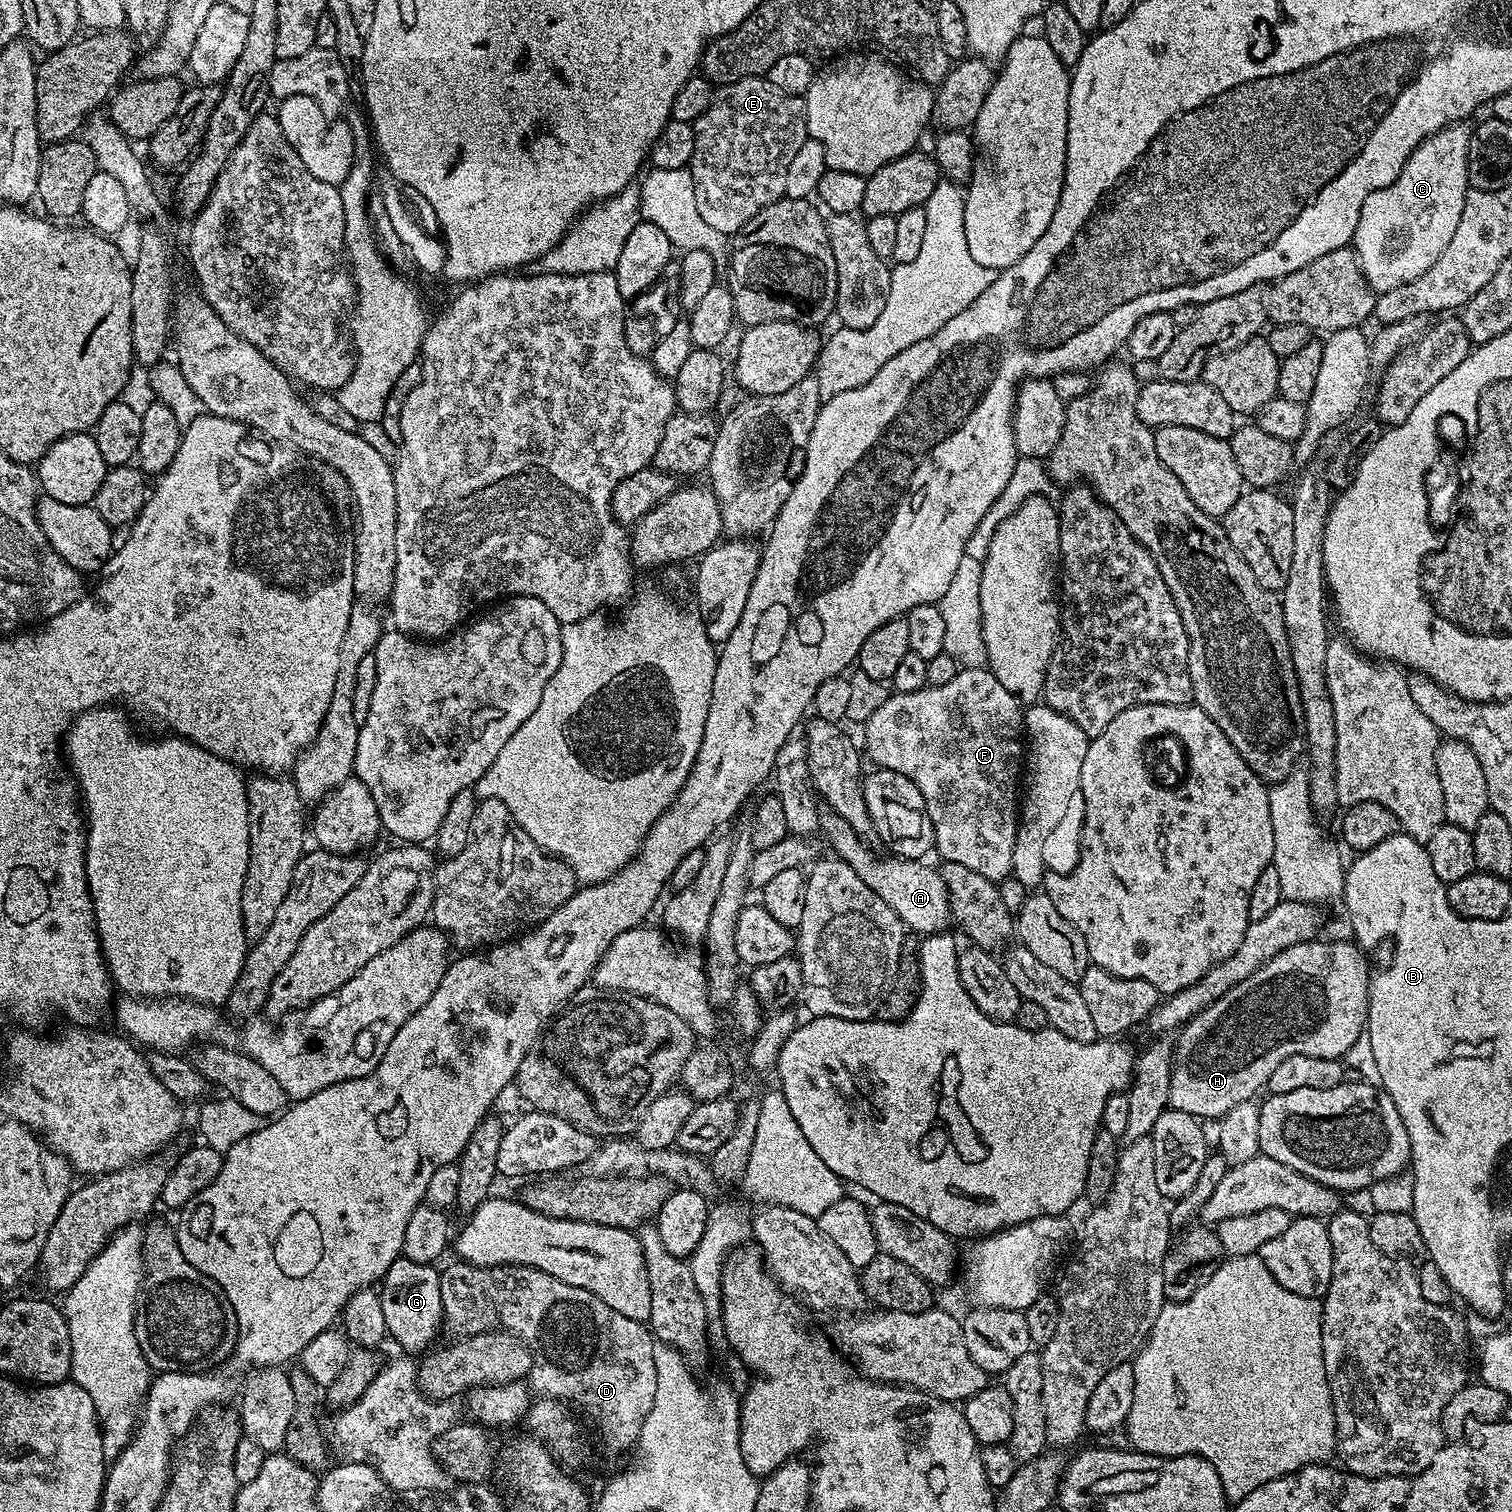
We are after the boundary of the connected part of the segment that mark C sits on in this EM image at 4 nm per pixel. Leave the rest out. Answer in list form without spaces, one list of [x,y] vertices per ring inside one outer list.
[[[1467,123],[1450,124],[1414,149],[1398,178],[1382,190],[1374,190],[1362,202],[1362,214],[1350,241],[1360,260],[1360,269],[1372,291],[1394,290],[1414,278],[1422,278],[1446,250],[1462,219],[1468,182],[1468,147],[1472,128]]]

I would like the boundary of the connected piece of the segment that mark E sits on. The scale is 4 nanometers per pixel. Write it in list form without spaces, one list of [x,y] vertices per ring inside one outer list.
[[[764,76],[742,78],[738,82],[721,84],[713,91],[710,110],[693,120],[694,154],[690,171],[694,178],[694,198],[698,214],[714,230],[725,234],[740,231],[754,214],[781,199],[786,190],[786,170],[802,142],[809,139],[808,119],[804,113],[804,96],[787,96]]]

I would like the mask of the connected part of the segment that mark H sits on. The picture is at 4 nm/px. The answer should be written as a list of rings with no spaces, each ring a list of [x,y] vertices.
[[[1320,938],[1307,940],[1298,946],[1290,946],[1290,950],[1282,950],[1282,954],[1270,958],[1270,962],[1266,962],[1266,966],[1254,970],[1254,974],[1250,974],[1250,978],[1238,982],[1238,986],[1234,986],[1234,990],[1222,994],[1222,998],[1218,998],[1218,1002],[1206,1006],[1206,1010],[1199,1012],[1193,1020],[1189,1020],[1183,1028],[1179,1029],[1172,1050],[1172,1073],[1170,1074],[1170,1094],[1168,1095],[1169,1105],[1175,1111],[1185,1112],[1197,1118],[1221,1118],[1238,1103],[1252,1100],[1256,1096],[1255,1092],[1267,1085],[1270,1074],[1274,1074],[1274,1069],[1278,1067],[1278,1062],[1282,1062],[1282,1058],[1291,1058],[1294,1054],[1310,1054],[1314,1058],[1334,1058],[1335,1060],[1347,1057],[1350,1046],[1354,1046],[1354,1042],[1366,1032],[1370,971],[1368,972],[1368,964],[1364,961],[1365,953],[1359,944],[1355,942],[1347,944],[1344,940],[1332,940],[1329,944],[1323,944],[1322,941],[1323,939]]]

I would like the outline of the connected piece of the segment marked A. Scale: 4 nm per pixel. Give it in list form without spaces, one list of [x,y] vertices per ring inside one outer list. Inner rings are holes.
[[[828,810],[820,817],[820,832],[822,836],[828,839],[832,846],[835,859],[846,862],[846,866],[850,866],[850,870],[854,870],[854,874],[858,874],[858,878],[862,878],[862,882],[866,882],[866,886],[870,886],[870,890],[874,890],[878,894],[878,898],[882,898],[882,902],[886,902],[886,906],[890,906],[890,910],[894,910],[894,914],[898,914],[898,918],[903,922],[905,929],[912,928],[919,934],[940,934],[945,931],[944,928],[950,924],[952,920],[952,910],[948,901],[948,887],[942,882],[939,871],[935,867],[927,868],[924,862],[920,860],[906,860],[898,856],[889,855],[888,860],[879,860],[870,849],[867,848],[865,841],[850,826],[850,822],[846,822],[846,818],[842,818],[838,813]]]

